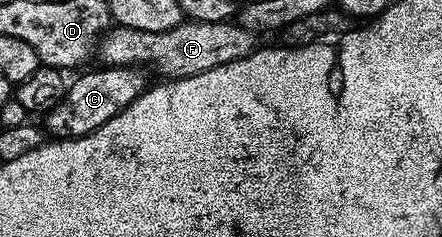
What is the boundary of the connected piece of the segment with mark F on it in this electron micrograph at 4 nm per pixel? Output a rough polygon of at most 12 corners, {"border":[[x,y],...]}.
{"border":[[182,21],[163,33],[114,26],[106,67],[170,80],[231,65],[258,36],[228,23]]}

